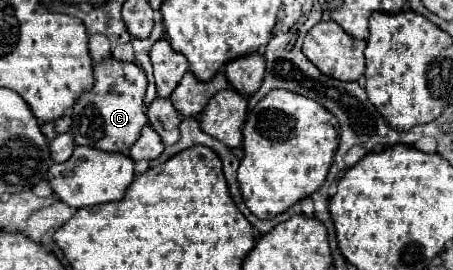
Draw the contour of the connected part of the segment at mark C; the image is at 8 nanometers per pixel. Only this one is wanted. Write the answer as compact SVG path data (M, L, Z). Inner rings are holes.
M107 58L93 64L95 84L83 92L71 108L71 136L75 144L91 146L105 152L127 152L129 146L139 138L141 128L147 124L145 116L145 88L147 76L141 66Z

